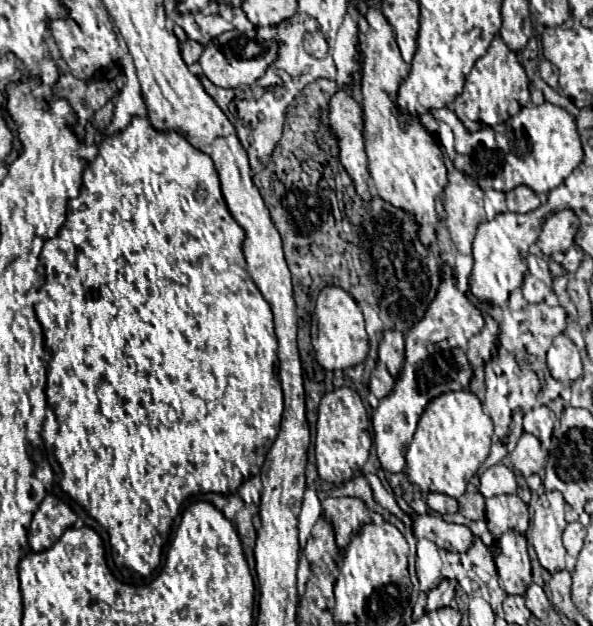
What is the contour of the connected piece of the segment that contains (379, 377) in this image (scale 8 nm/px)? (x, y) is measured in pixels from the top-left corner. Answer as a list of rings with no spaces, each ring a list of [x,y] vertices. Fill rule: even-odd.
[[[377,362],[371,376],[369,376],[369,390],[377,396],[377,398],[383,398],[385,394],[389,394],[389,390],[393,388],[393,382],[395,378],[389,374],[387,366]]]

